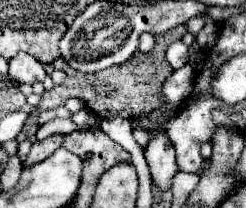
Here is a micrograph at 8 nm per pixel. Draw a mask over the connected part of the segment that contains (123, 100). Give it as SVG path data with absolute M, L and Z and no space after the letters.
M181 25L181 27L175 27L173 31L167 31L165 35L155 35L155 47L151 53L135 51L135 55L129 61L125 61L121 65L113 65L99 73L79 73L75 69L67 69L69 79L63 85L55 85L53 89L43 91L43 101L39 107L55 109L55 107L63 105L69 97L77 97L77 99L85 101L85 107L101 119L109 119L109 117L131 119L131 117L149 113L149 109L157 107L157 95L161 91L163 81L173 73L173 67L165 59L165 51L167 51L169 43L181 39L185 33L187 33L187 27Z

